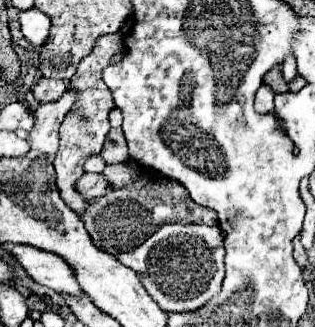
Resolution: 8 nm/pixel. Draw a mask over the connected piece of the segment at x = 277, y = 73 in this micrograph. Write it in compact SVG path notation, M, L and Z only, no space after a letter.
M276 66L274 70L270 70L270 72L266 74L264 82L266 82L268 86L272 86L274 92L286 92L286 90L288 90L288 84L286 84L284 78L282 78L282 66Z

